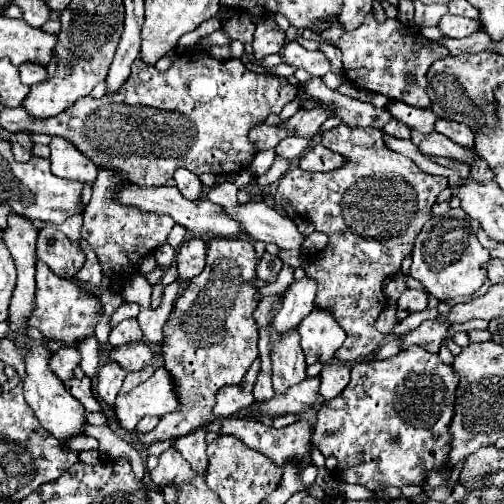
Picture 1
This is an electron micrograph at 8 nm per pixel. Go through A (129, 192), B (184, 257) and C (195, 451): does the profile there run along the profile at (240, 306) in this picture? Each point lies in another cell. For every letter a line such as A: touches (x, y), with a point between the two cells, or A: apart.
A: touches (225, 237)
B: touches (205, 262)
C: touches (189, 433)

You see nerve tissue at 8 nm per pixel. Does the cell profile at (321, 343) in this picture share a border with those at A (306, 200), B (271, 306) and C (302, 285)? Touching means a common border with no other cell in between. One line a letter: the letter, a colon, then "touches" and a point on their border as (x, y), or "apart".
A: touches (337, 323)
B: apart
C: touches (305, 316)

